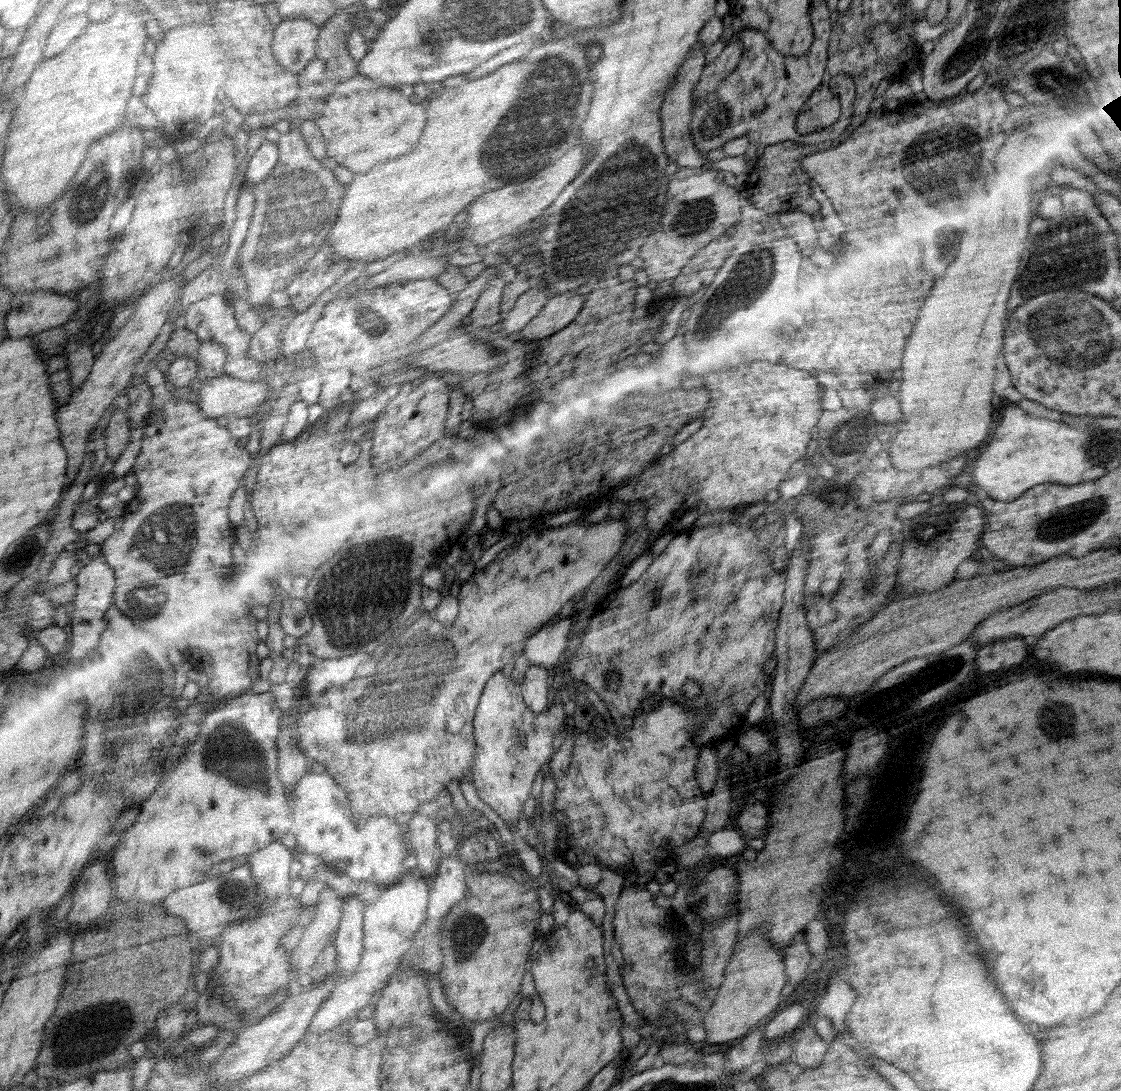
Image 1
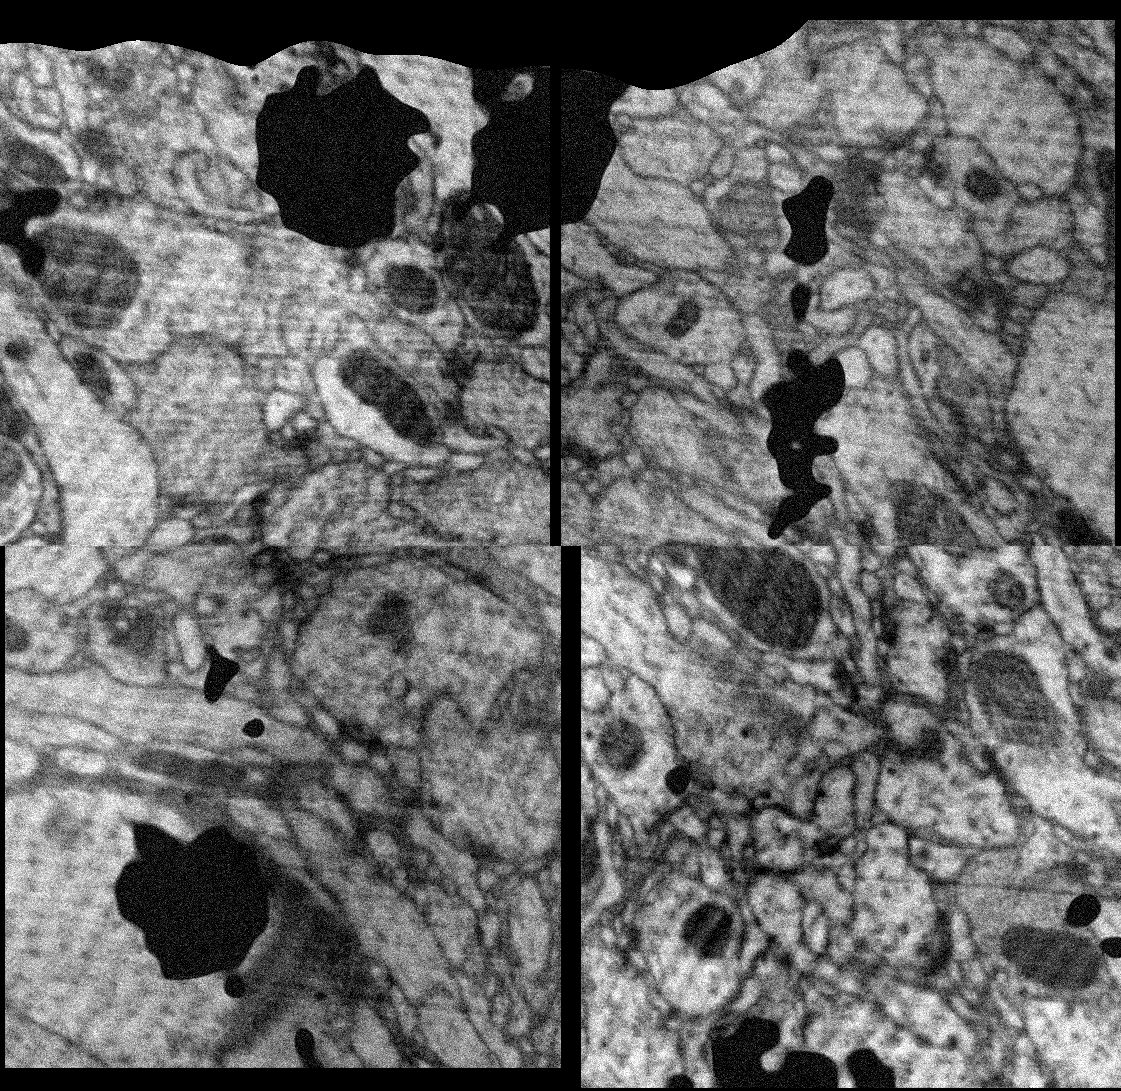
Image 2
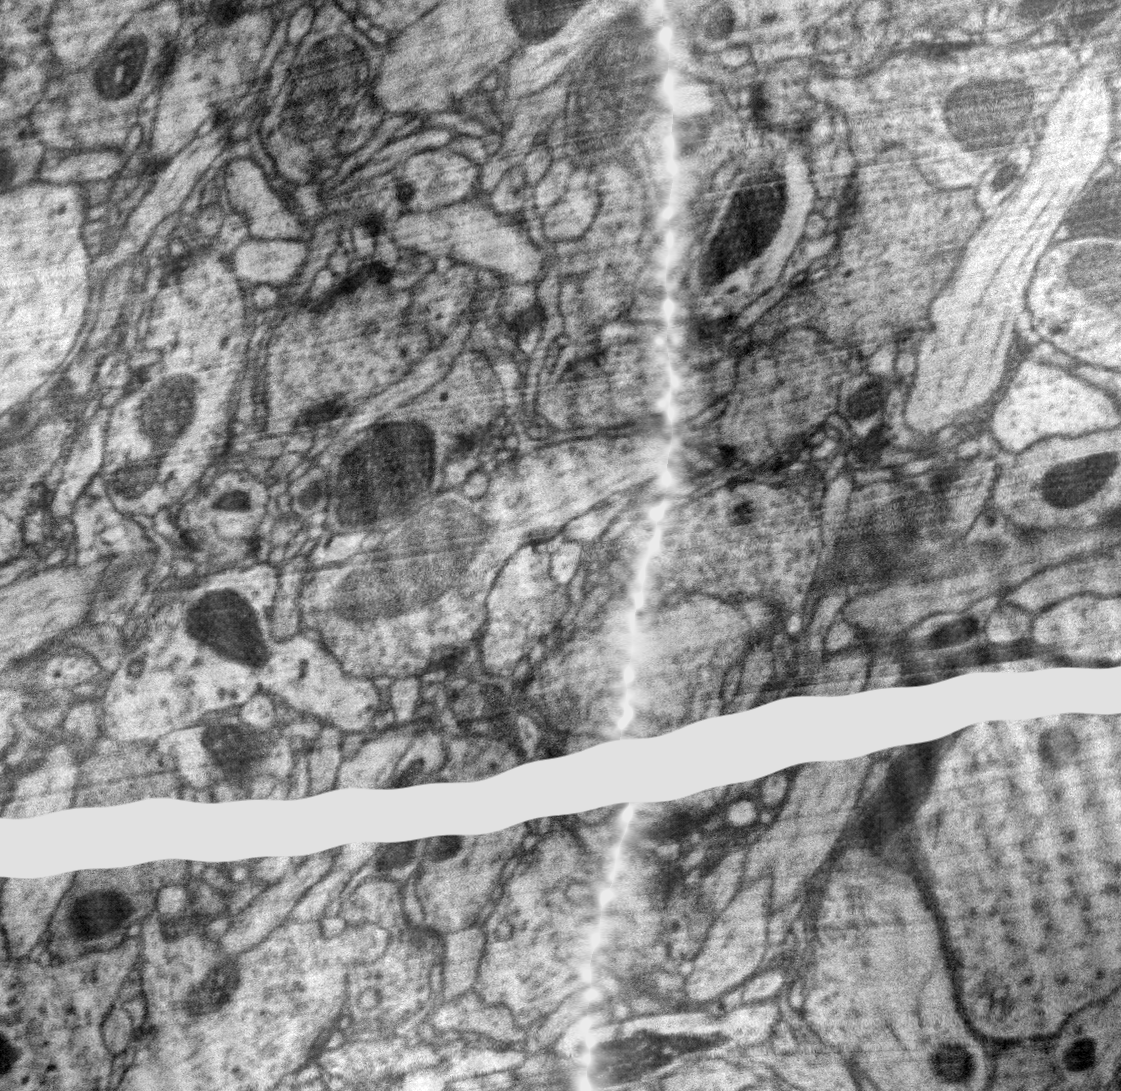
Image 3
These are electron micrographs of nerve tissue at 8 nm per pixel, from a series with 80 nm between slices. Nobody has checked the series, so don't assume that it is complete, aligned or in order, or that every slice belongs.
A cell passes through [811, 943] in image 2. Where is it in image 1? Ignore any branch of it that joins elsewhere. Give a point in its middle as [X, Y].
[347, 942]

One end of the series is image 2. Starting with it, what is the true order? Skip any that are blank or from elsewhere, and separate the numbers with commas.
2, 1, 3

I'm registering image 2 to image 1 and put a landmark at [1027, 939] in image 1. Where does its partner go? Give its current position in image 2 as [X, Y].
[176, 1006]

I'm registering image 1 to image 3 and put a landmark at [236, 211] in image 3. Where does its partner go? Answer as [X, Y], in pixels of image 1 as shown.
[208, 351]

